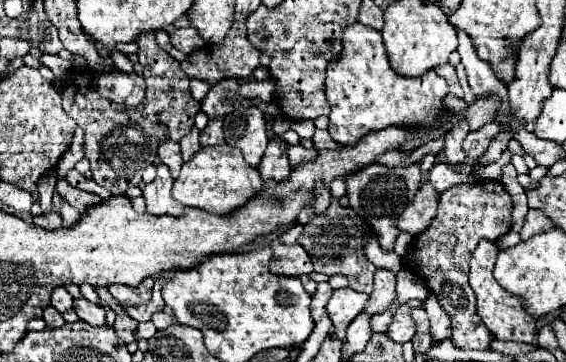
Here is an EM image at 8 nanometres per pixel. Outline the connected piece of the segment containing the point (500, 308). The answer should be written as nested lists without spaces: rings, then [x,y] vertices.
[[[480,241],[472,259],[470,259],[470,285],[478,299],[478,315],[490,333],[500,341],[522,341],[522,343],[536,343],[536,319],[524,311],[524,303],[516,299],[516,295],[508,295],[492,277],[492,269],[496,263],[496,243],[494,241]]]

